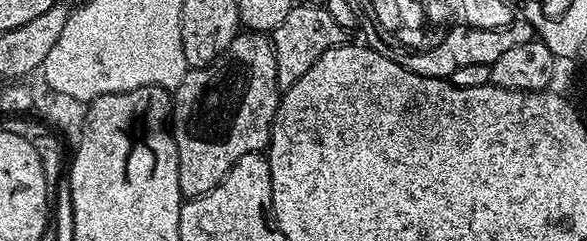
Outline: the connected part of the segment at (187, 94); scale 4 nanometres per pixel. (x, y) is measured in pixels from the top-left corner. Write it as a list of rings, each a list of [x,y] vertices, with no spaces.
[[[239,32],[226,53],[207,67],[187,69],[184,80],[172,94],[172,133],[178,153],[180,192],[183,199],[199,198],[224,176],[240,160],[242,154],[256,154],[270,145],[270,129],[278,111],[280,87],[276,76],[276,52],[274,43],[265,34]]]

